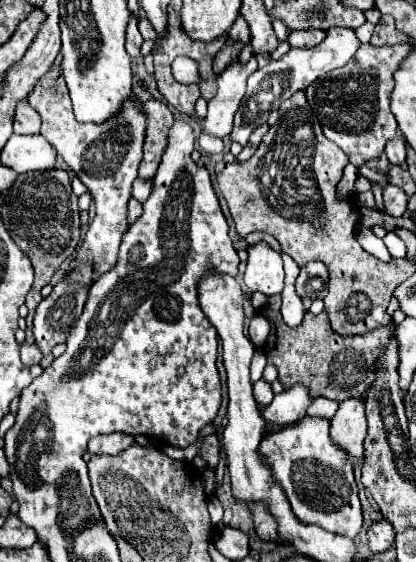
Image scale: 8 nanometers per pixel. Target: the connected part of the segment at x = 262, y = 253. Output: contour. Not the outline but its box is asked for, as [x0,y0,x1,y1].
[245,242,283,296]

